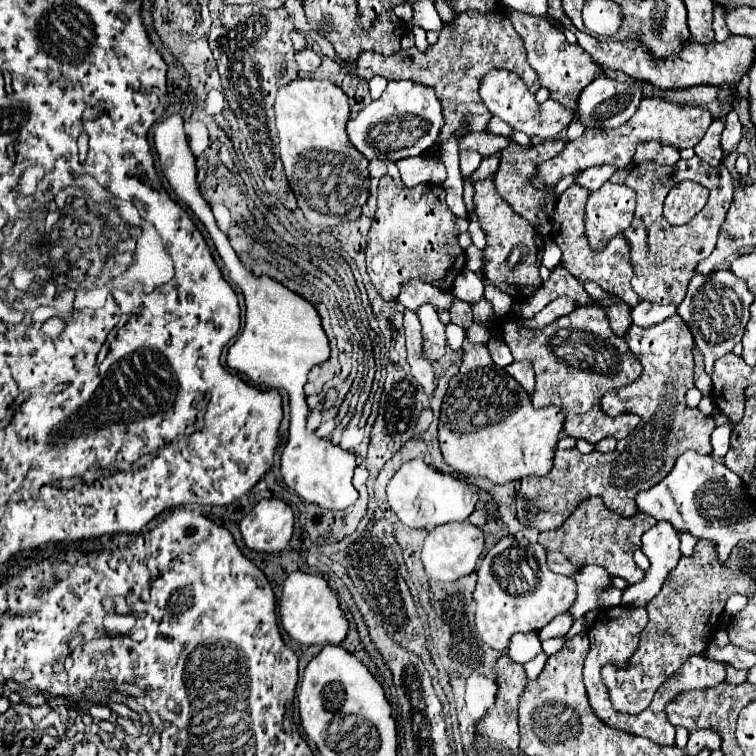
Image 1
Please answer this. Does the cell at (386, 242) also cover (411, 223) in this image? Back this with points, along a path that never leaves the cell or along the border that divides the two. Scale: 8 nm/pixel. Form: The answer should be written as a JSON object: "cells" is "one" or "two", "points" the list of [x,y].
{"cells":"one","points":[[391,226]]}

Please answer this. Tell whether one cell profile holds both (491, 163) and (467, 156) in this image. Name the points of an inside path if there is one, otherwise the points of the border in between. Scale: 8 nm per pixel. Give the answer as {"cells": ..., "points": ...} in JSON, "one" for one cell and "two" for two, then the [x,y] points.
{"cells":"two","points":[[464,178],[468,175],[471,175],[476,169],[478,169],[478,167],[481,165],[481,162],[483,161],[483,158]]}

